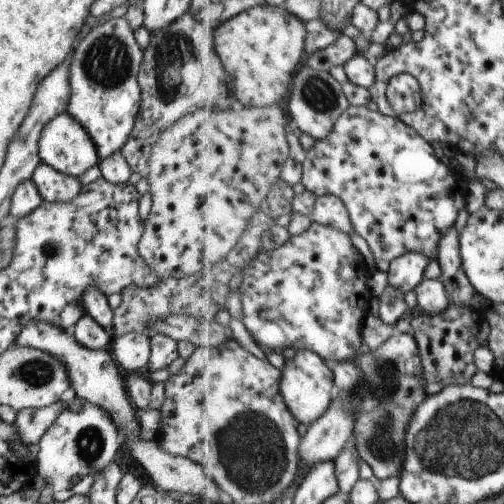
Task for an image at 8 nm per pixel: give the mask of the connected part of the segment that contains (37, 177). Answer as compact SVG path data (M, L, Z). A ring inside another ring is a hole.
M42 162L34 169L31 179L43 200L48 202L70 202L83 188L79 178L62 174Z

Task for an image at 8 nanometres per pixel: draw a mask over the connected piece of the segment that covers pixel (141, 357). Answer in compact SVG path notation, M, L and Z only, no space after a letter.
M130 332L124 336L114 337L109 351L115 362L126 372L145 372L151 351L149 337L147 333L142 332Z

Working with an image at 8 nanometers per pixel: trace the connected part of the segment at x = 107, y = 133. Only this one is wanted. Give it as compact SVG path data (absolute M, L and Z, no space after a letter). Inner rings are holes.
M124 17L94 26L78 42L70 62L70 102L67 113L82 125L96 146L98 162L121 152L140 112L138 74L143 59L134 31Z

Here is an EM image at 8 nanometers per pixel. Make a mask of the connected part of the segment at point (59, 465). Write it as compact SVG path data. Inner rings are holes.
M74 398L73 403L80 405L79 411L72 411L67 404L62 408L56 422L42 434L35 447L35 462L38 474L54 491L67 490L82 476L94 476L98 470L104 470L115 460L122 445L120 432L112 422L110 414L100 406Z

